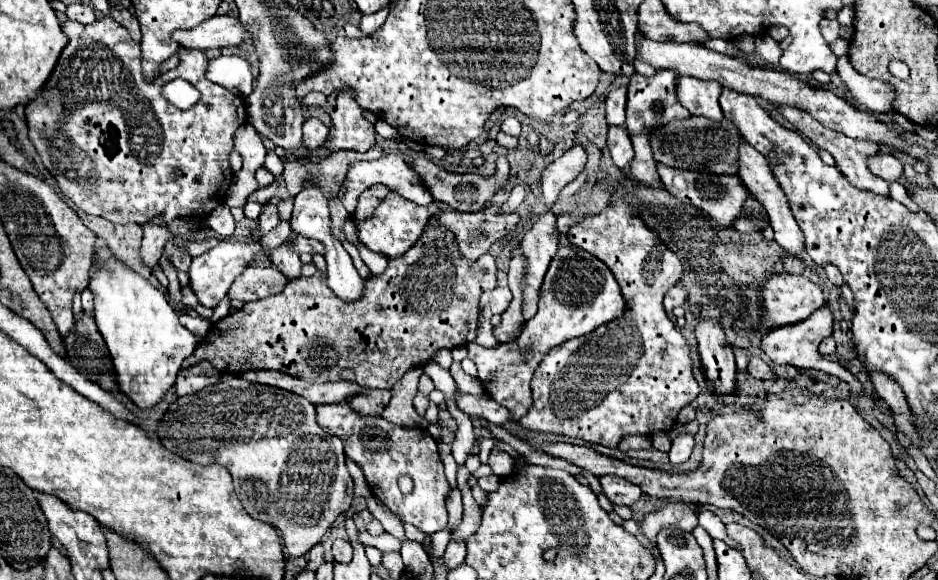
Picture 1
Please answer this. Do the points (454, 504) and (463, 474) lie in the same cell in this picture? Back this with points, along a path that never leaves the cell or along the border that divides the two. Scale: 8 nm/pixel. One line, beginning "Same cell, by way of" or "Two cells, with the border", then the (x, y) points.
Two cells, with the border (453, 533), (458, 529), (458, 526), (460, 526), (463, 519), (463, 502), (461, 492), (458, 487)

